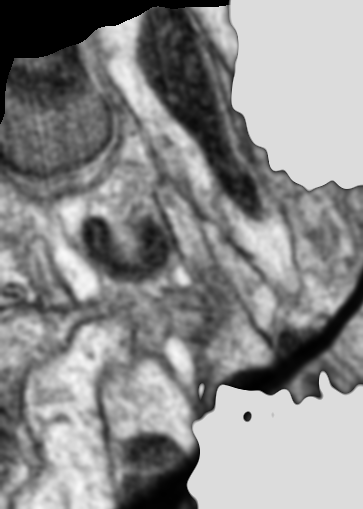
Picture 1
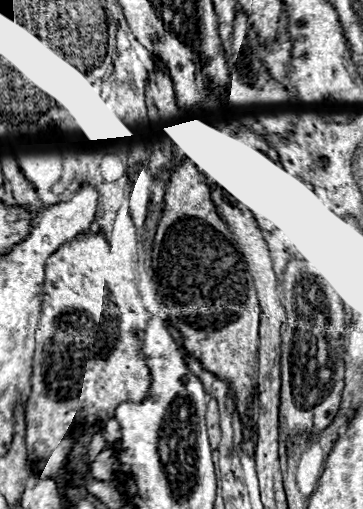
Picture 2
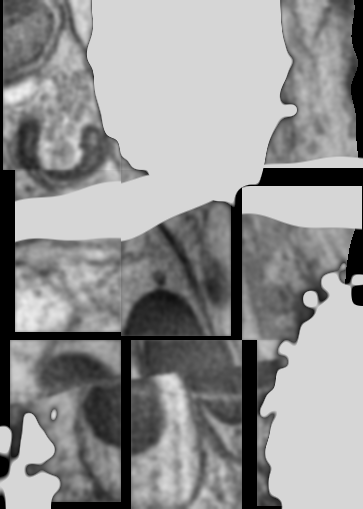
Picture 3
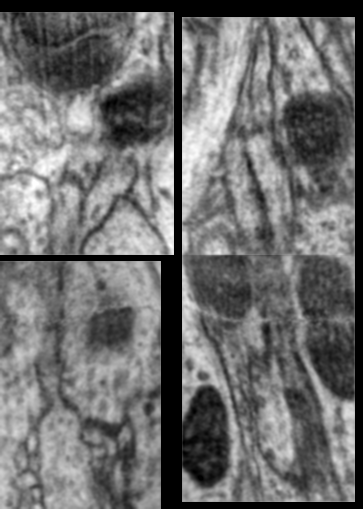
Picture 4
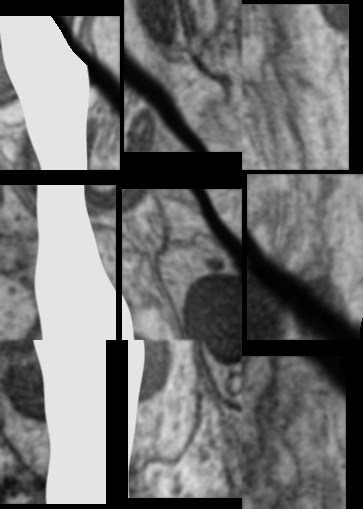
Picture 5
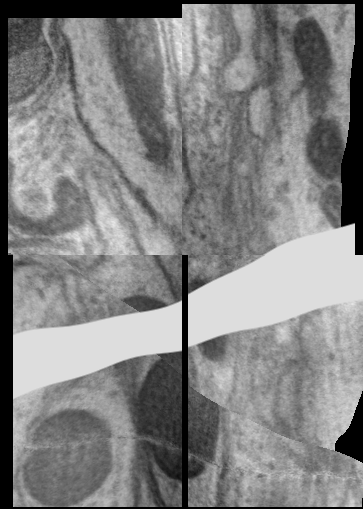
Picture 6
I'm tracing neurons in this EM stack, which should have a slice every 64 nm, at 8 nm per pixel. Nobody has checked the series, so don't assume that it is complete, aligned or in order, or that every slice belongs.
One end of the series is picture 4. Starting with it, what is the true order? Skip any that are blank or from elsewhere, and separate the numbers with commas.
4, 2, 1, 6, 3, 5

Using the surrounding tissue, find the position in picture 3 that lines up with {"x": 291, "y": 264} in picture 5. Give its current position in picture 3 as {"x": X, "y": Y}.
{"x": 271, "y": 276}

